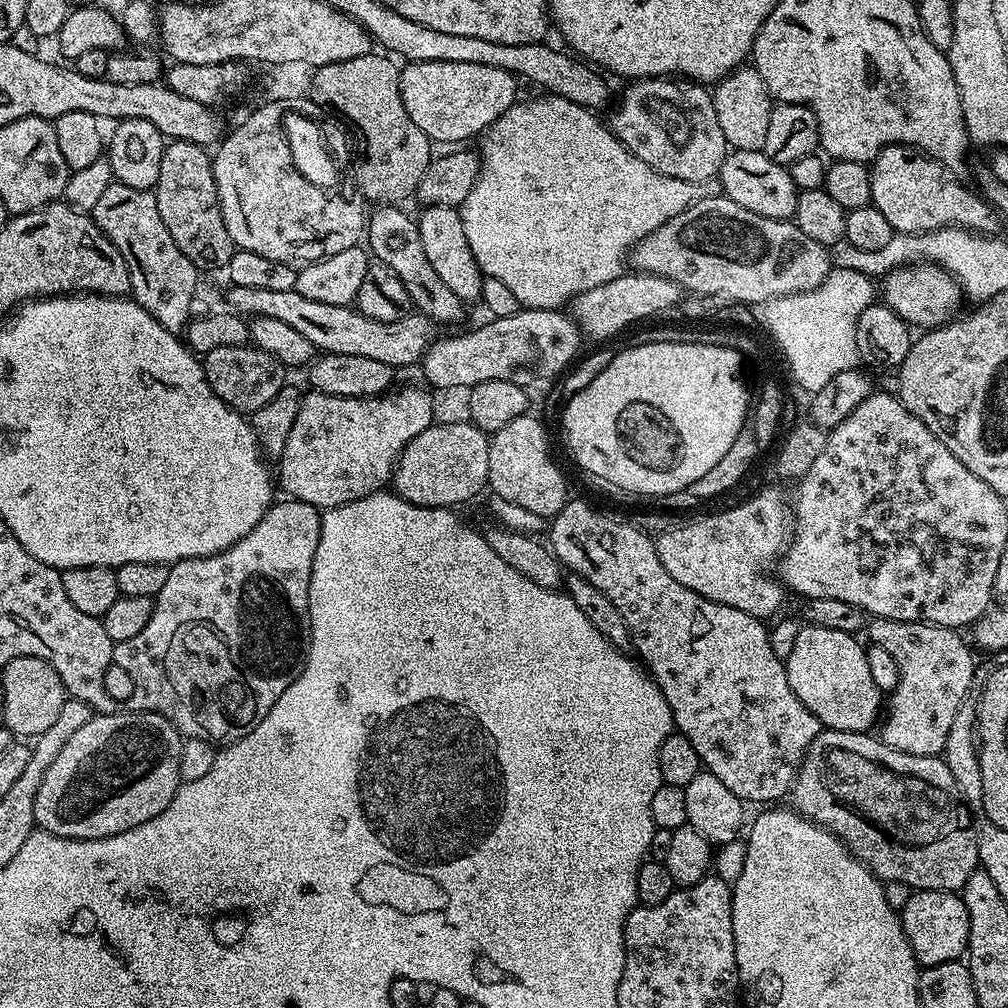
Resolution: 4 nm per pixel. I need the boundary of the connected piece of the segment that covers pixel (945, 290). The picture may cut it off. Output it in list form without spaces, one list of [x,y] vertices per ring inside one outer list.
[[[917,262],[906,264],[902,268],[894,268],[883,277],[882,300],[910,326],[915,326],[917,329],[920,327],[920,330],[931,330],[949,323],[961,311],[959,308],[962,289],[951,272],[940,268],[937,264]]]

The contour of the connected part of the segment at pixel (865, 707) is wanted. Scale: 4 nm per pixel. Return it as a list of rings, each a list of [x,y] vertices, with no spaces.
[[[808,624],[807,626],[804,626],[804,629],[802,629],[796,637],[793,638],[792,649],[789,650],[788,656],[786,652],[786,667],[788,669],[790,690],[794,690],[794,694],[798,694],[802,706],[806,706],[806,710],[810,710],[810,714],[814,714],[814,718],[818,718],[825,729],[833,732],[868,732],[869,729],[871,729],[871,724],[874,723],[873,725],[875,725],[882,716],[882,693],[878,690],[878,686],[874,686],[874,678],[870,675],[870,666],[866,664],[865,645],[863,643],[860,645],[856,639],[857,637],[850,632],[843,632],[842,630],[826,630],[826,626],[814,626],[813,624]]]

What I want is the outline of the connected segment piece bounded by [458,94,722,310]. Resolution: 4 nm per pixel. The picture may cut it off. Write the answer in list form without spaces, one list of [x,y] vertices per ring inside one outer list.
[[[540,94],[537,100],[524,100],[521,99],[519,102],[512,104],[510,110],[506,110],[506,114],[502,114],[495,120],[492,125],[485,130],[482,134],[482,139],[479,141],[480,148],[478,147],[478,155],[480,157],[480,176],[474,182],[474,190],[470,190],[470,194],[466,198],[466,202],[460,205],[458,211],[462,218],[462,226],[466,230],[466,242],[470,242],[470,250],[474,250],[474,258],[478,262],[480,271],[485,276],[490,278],[499,278],[503,284],[506,285],[509,290],[514,294],[514,298],[518,298],[518,302],[524,308],[541,308],[542,310],[550,310],[555,308],[557,310],[563,309],[565,305],[569,303],[579,292],[585,292],[586,290],[594,290],[594,286],[602,286],[606,282],[614,282],[614,278],[618,278],[625,271],[624,260],[625,257],[631,253],[633,247],[639,240],[646,238],[646,234],[650,234],[654,230],[658,230],[658,226],[662,226],[666,222],[670,222],[670,218],[674,218],[678,214],[682,214],[682,210],[686,210],[691,204],[696,204],[699,200],[706,199],[707,196],[719,196],[721,195],[722,189],[715,179],[705,180],[703,182],[698,180],[683,180],[682,178],[670,178],[666,174],[662,174],[658,170],[654,170],[650,166],[646,166],[646,162],[642,162],[642,158],[638,158],[634,153],[626,147],[626,145],[618,139],[612,132],[611,127],[605,126],[604,128],[600,125],[600,120],[595,111],[591,108],[583,108],[578,106],[574,102],[570,102],[566,98],[561,96],[554,96],[551,94]]]

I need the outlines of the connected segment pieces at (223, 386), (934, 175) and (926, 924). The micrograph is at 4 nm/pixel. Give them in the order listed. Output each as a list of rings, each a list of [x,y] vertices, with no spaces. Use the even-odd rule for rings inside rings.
[[[239,344],[238,346],[218,346],[214,350],[203,353],[202,363],[206,382],[230,406],[235,412],[241,414],[251,414],[257,412],[278,390],[286,387],[286,369],[283,364],[279,364],[266,350],[248,344]]]
[[[891,144],[876,155],[870,171],[871,207],[882,210],[893,233],[933,232],[953,226],[967,226],[985,234],[1001,231],[1001,217],[987,199],[971,187],[966,188],[953,173],[923,152],[905,148],[902,144]]]
[[[913,891],[900,912],[900,924],[904,927],[916,963],[931,966],[960,960],[968,951],[968,915],[963,899],[954,892]]]

